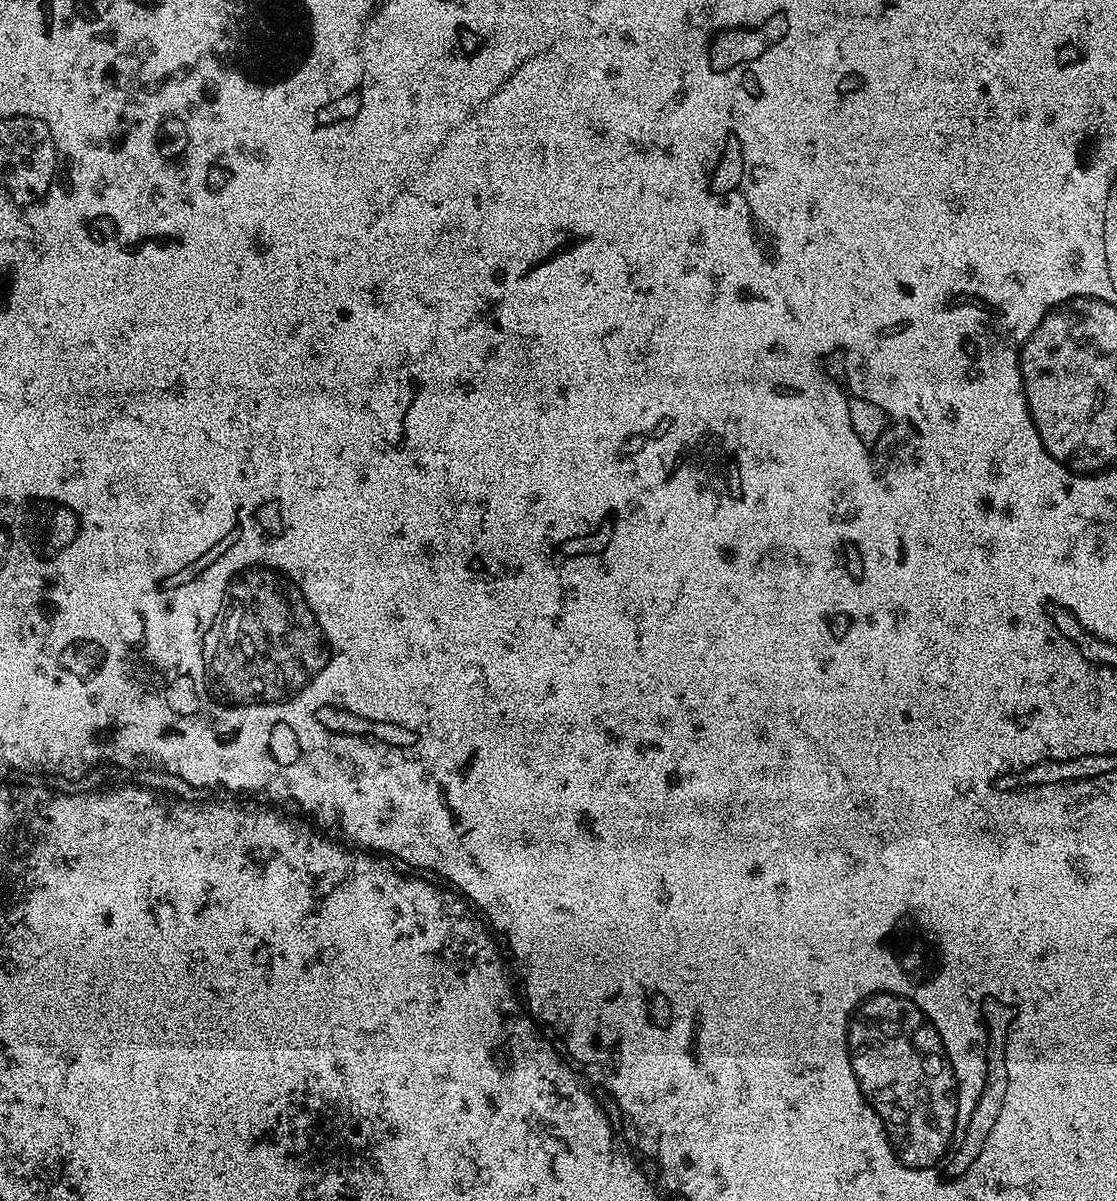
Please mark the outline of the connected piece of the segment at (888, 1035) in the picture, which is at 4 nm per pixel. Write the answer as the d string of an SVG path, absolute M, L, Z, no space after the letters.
M877 992L874 1003L876 1003L876 1024L880 1029L866 1029L864 1045L853 1043L848 1054L860 1092L867 1098L868 1105L878 1114L878 1118L882 1118L896 1157L906 1167L916 1172L936 1172L936 1168L940 1168L940 1164L944 1164L944 1160L952 1156L952 1148L956 1148L956 1132L960 1132L960 1072L956 1072L956 1060L952 1060L952 1052L948 1052L948 1044L944 1044L944 1032L940 1032L940 1024L936 1024L936 1016L932 1016L932 1008L924 1008L920 1000L910 1002L905 996L896 996L893 992Z

